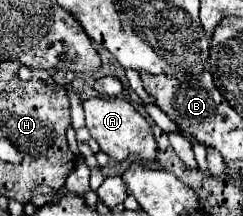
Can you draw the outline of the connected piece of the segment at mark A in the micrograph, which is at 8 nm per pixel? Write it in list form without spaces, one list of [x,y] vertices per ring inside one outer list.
[[[88,98],[82,102],[86,114],[86,128],[90,136],[100,144],[100,150],[106,152],[114,160],[126,158],[142,158],[154,160],[156,158],[156,140],[144,116],[134,110],[134,106],[124,98]]]

